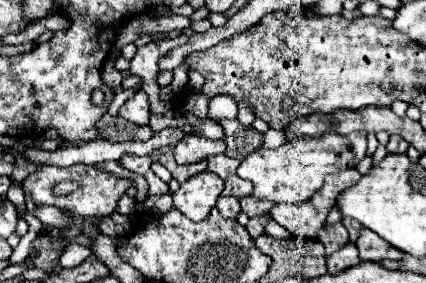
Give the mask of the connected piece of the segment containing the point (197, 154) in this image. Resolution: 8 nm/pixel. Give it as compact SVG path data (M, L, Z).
M184 135L182 141L174 147L174 159L178 165L190 165L210 155L220 155L224 151L226 151L224 141L212 141L198 135Z

